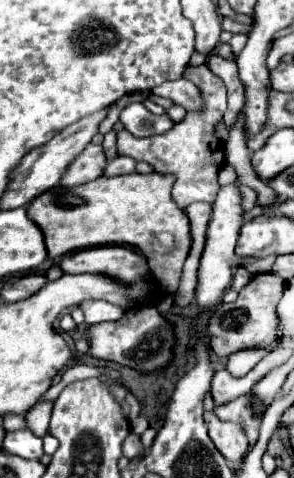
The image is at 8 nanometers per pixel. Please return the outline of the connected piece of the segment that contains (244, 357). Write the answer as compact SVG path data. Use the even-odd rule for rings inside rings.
M246 348L246 350L238 350L234 354L228 356L226 360L226 370L232 374L232 376L246 376L256 362L260 362L262 358L266 356L266 350L264 348Z

